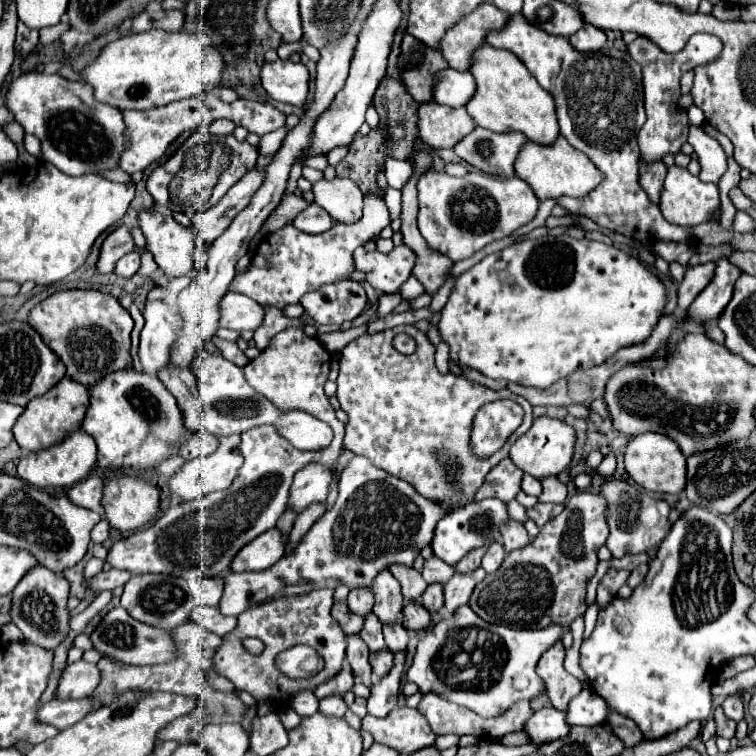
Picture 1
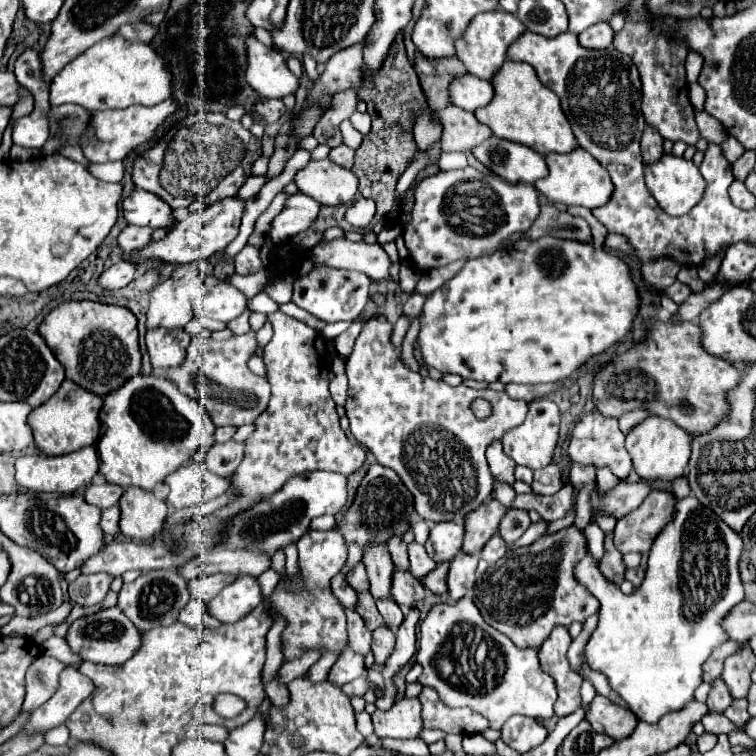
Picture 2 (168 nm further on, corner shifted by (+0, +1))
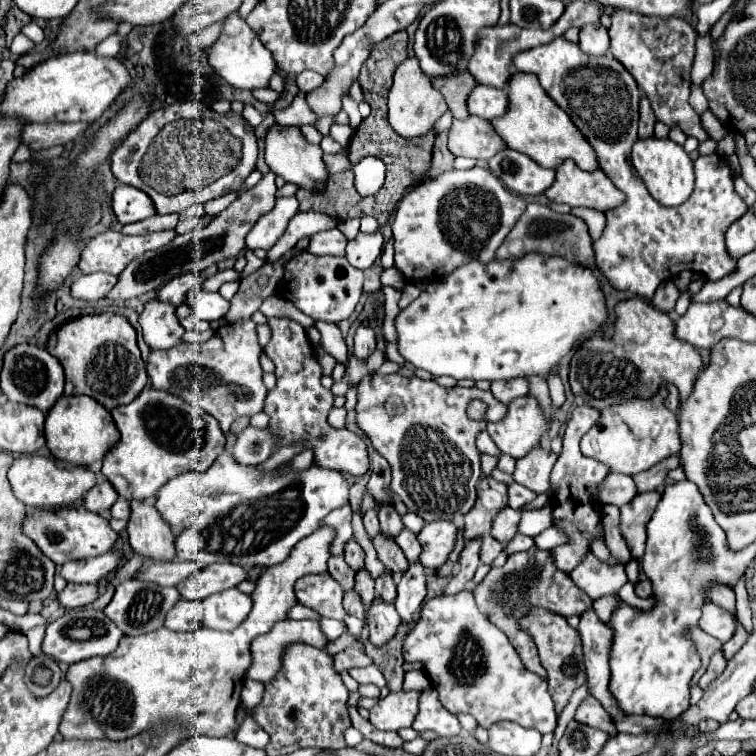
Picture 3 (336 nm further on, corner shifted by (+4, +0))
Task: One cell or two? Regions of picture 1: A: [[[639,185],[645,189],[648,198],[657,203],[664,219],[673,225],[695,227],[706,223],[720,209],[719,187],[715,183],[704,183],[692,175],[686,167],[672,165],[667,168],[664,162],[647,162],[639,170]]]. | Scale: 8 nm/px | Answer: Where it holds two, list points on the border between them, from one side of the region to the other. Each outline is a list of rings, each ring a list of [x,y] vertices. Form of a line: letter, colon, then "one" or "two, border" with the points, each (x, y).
A: two, border (667, 168), (662, 186), (657, 204)

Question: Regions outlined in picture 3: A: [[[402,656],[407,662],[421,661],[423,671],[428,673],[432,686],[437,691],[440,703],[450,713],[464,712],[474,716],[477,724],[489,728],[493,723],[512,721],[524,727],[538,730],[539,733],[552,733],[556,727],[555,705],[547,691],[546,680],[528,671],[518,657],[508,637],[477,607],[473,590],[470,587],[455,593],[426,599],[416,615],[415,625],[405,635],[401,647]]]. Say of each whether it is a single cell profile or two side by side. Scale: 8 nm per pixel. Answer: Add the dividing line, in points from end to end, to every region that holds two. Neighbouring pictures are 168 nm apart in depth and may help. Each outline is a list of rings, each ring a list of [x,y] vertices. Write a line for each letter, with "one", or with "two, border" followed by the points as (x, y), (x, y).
A: one

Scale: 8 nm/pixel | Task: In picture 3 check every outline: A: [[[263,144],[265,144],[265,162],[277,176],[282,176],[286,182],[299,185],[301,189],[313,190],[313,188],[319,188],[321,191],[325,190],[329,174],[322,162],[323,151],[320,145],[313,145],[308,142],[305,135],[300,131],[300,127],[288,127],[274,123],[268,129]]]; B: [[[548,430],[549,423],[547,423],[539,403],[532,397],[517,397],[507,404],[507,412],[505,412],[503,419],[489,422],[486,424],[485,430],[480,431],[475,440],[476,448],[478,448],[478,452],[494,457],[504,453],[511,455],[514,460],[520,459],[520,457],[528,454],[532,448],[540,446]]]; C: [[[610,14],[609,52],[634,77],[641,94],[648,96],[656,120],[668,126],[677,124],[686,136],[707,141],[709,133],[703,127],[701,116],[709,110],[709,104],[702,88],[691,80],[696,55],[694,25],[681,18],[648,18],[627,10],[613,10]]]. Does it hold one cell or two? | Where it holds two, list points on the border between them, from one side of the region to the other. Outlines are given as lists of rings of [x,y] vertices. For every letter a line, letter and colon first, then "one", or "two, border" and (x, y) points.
A: one
B: two, border (484, 430), (493, 441), (501, 452)
C: two, border (693, 85), (690, 88), (688, 102), (691, 108), (700, 116)

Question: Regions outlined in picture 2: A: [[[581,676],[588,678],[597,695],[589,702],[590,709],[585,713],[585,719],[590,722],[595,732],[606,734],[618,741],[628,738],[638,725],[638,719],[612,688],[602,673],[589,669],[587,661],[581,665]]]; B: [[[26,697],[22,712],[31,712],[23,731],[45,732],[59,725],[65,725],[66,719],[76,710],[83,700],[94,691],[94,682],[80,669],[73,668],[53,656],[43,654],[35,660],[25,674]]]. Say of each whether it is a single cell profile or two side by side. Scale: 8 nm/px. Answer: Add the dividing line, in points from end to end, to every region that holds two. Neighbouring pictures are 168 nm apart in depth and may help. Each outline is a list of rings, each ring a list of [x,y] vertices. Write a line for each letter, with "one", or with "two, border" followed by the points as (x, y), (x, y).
A: two, border (597, 695), (601, 694), (626, 707)
B: two, border (67, 665), (58, 675), (58, 685), (55, 691), (44, 703), (30, 711)

